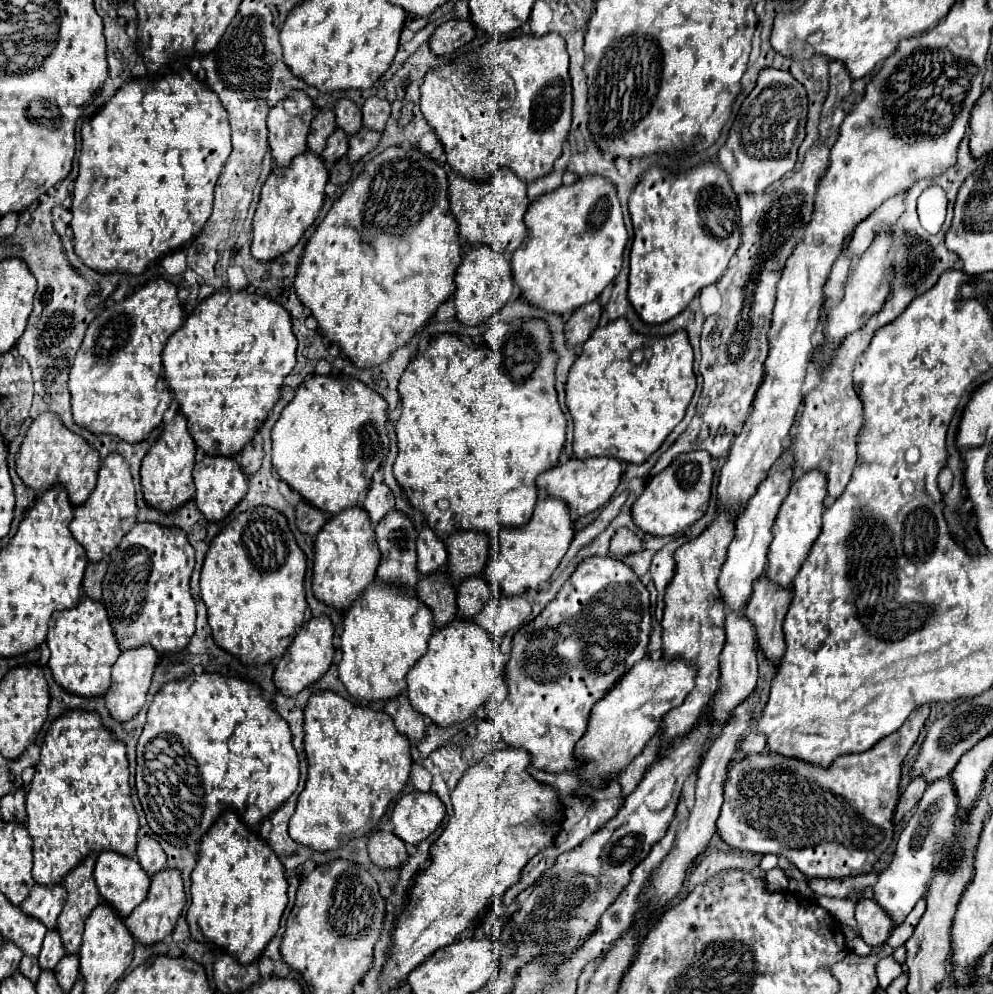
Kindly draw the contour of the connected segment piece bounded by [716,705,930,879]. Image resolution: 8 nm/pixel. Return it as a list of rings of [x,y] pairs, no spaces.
[[[922,705],[908,717],[908,721],[892,735],[878,741],[864,753],[850,753],[838,757],[830,767],[820,767],[796,757],[778,753],[750,753],[736,761],[724,781],[724,805],[716,821],[716,833],[724,843],[748,853],[784,855],[808,879],[842,879],[850,875],[870,873],[876,857],[880,857],[894,837],[892,813],[898,805],[900,769],[906,753],[916,743],[920,729],[928,719],[930,707]]]

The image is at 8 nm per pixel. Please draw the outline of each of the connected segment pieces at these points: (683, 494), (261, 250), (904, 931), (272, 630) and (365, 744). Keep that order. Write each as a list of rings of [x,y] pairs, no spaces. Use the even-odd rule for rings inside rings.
[[[690,451],[676,457],[672,465],[668,465],[662,473],[650,479],[644,493],[636,499],[632,507],[634,523],[642,531],[660,537],[688,529],[708,509],[712,477],[714,477],[714,467],[712,467],[712,455],[708,451]]]
[[[300,153],[300,157],[294,157],[292,159],[292,165],[288,169],[272,169],[270,177],[266,179],[266,183],[262,185],[262,193],[260,193],[260,201],[258,201],[258,207],[256,207],[256,213],[254,213],[254,229],[252,229],[252,247],[250,247],[250,253],[256,261],[262,261],[262,263],[268,263],[276,257],[280,257],[282,253],[290,251],[304,235],[306,229],[310,229],[316,221],[316,217],[320,215],[320,209],[322,209],[322,203],[324,203],[324,187],[326,187],[326,181],[328,181],[328,169],[324,165],[324,161],[320,157],[316,157],[314,153]]]
[[[912,911],[912,913],[906,917],[904,925],[900,925],[900,929],[896,929],[896,931],[888,937],[888,945],[890,945],[890,947],[900,947],[900,945],[904,945],[906,939],[910,937],[910,933],[914,931],[916,923],[920,921],[920,917],[922,917],[922,911]]]
[[[256,507],[240,513],[210,543],[200,575],[200,595],[206,603],[208,623],[218,647],[238,657],[244,665],[264,665],[282,657],[300,631],[306,611],[304,593],[306,557],[296,545],[286,517],[268,507]]]
[[[332,691],[316,693],[304,709],[304,751],[308,759],[306,787],[298,797],[296,813],[290,819],[288,833],[300,845],[314,851],[332,851],[346,845],[350,839],[364,837],[382,819],[388,805],[400,795],[412,769],[410,741],[402,737],[386,713],[376,713],[370,707],[352,705],[348,699]]]

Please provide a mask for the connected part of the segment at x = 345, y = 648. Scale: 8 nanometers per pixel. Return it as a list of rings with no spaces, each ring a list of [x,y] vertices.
[[[372,583],[364,595],[356,599],[356,603],[348,609],[344,617],[344,633],[342,633],[342,661],[338,663],[340,681],[346,691],[362,701],[390,701],[406,691],[406,673],[416,665],[416,661],[426,653],[428,639],[432,635],[432,613],[426,605],[422,605],[416,597],[412,597],[402,587],[392,587],[384,583]]]

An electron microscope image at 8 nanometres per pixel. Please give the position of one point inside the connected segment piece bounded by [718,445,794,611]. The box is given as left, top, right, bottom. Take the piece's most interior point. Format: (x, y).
(746, 560)

